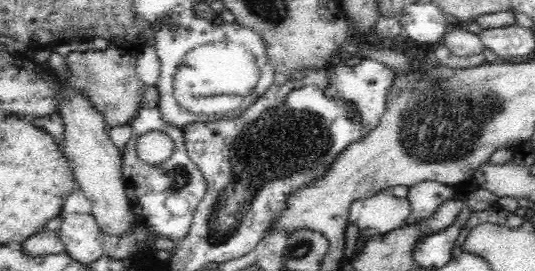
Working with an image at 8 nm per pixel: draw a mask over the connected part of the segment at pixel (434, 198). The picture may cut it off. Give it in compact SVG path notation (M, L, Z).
M421 182L408 188L408 200L412 209L410 221L419 223L435 213L445 200L460 195L466 198L468 187L454 187L437 182Z

